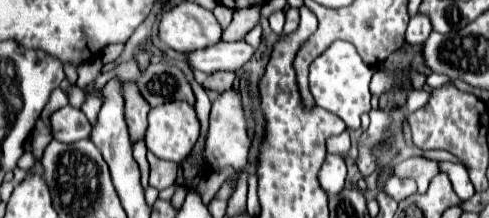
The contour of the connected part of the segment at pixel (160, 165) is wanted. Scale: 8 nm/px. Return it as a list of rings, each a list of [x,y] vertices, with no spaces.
[[[153,152],[147,154],[147,160],[149,160],[149,164],[151,164],[149,184],[151,184],[153,188],[157,188],[157,190],[165,190],[165,188],[173,186],[179,166],[177,166],[175,162],[167,162],[167,160],[157,158]]]

